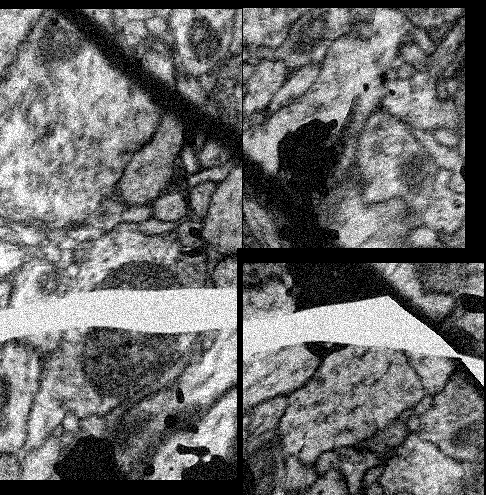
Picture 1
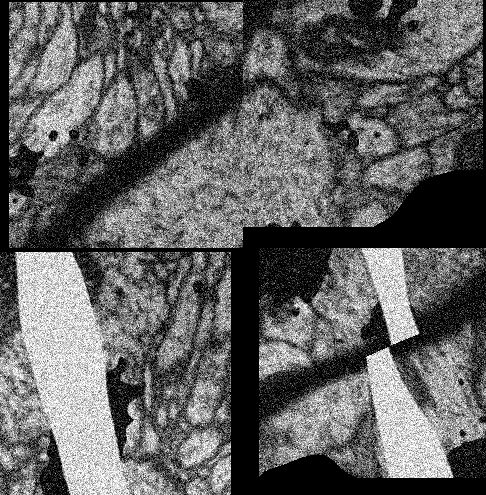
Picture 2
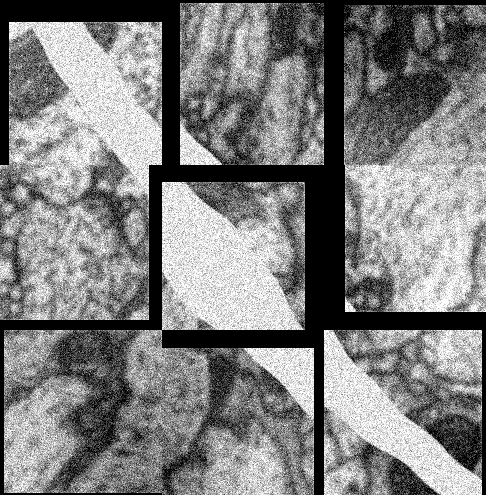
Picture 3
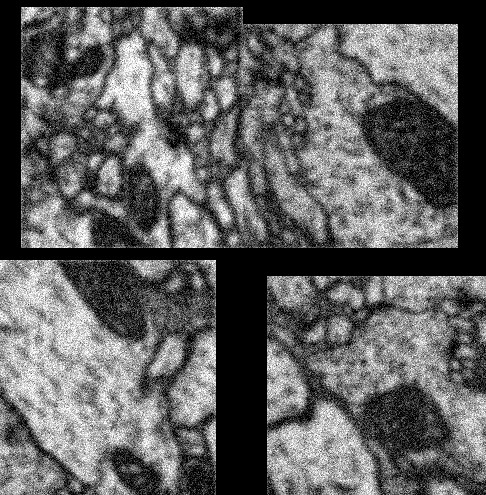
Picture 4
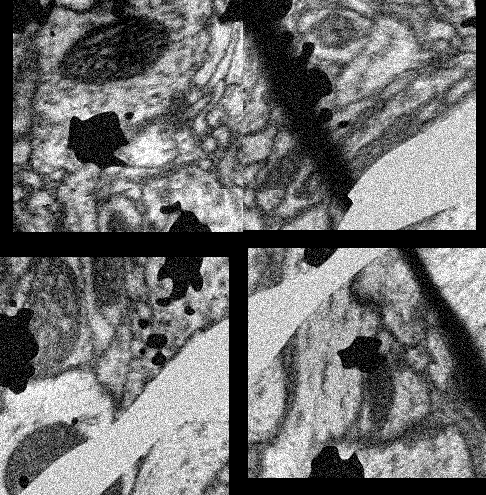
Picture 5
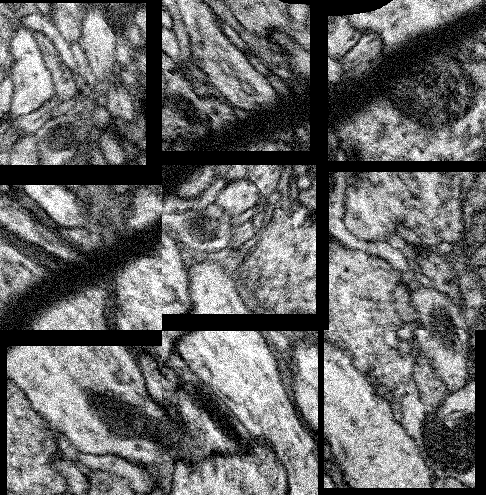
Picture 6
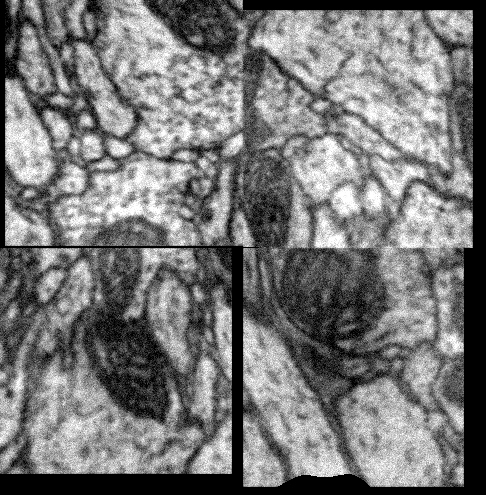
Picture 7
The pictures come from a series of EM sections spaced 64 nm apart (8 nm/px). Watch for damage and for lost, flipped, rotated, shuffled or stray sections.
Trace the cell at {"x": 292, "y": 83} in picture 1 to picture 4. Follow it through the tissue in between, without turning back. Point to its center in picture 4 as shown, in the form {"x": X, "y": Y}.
{"x": 162, "y": 82}

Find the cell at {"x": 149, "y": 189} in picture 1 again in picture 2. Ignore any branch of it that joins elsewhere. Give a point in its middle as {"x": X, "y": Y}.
{"x": 179, "y": 342}

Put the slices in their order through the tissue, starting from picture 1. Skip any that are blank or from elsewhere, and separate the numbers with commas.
1, 7, 4, 3, 2, 6, 5

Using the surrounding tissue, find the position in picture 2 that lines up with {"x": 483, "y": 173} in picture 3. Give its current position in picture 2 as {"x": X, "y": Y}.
{"x": 222, "y": 220}

